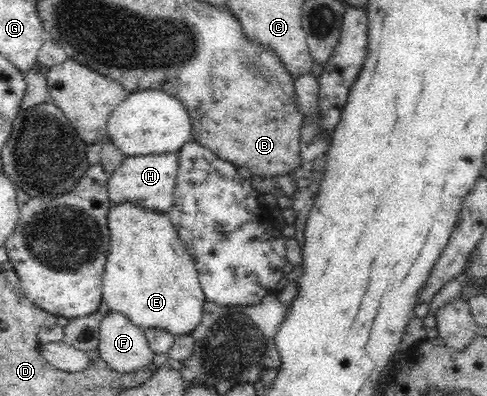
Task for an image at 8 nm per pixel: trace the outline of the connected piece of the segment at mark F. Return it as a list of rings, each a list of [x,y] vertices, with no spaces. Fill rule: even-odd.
[[[108,310],[99,325],[99,355],[119,373],[132,373],[152,366],[155,354],[145,329],[136,326],[128,316]]]

